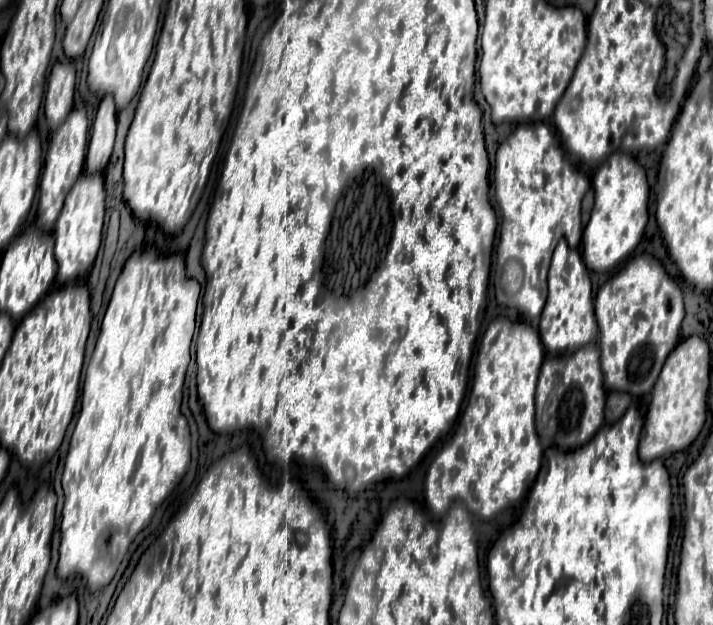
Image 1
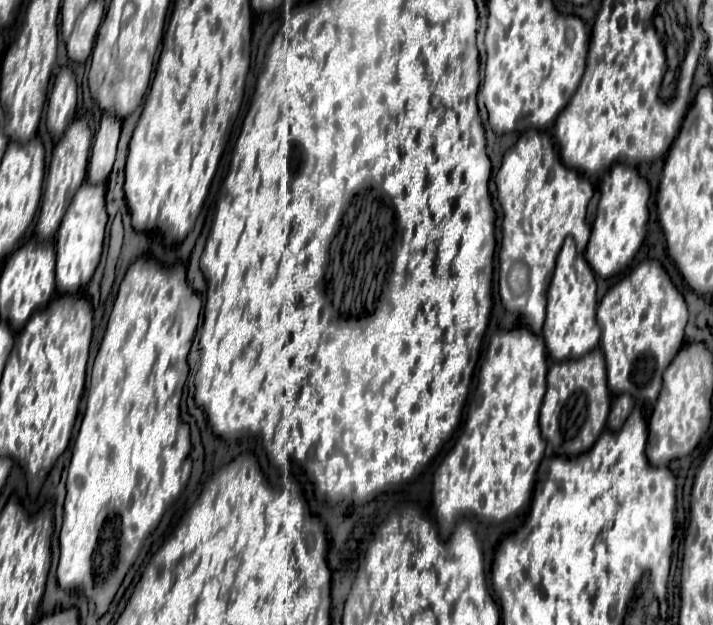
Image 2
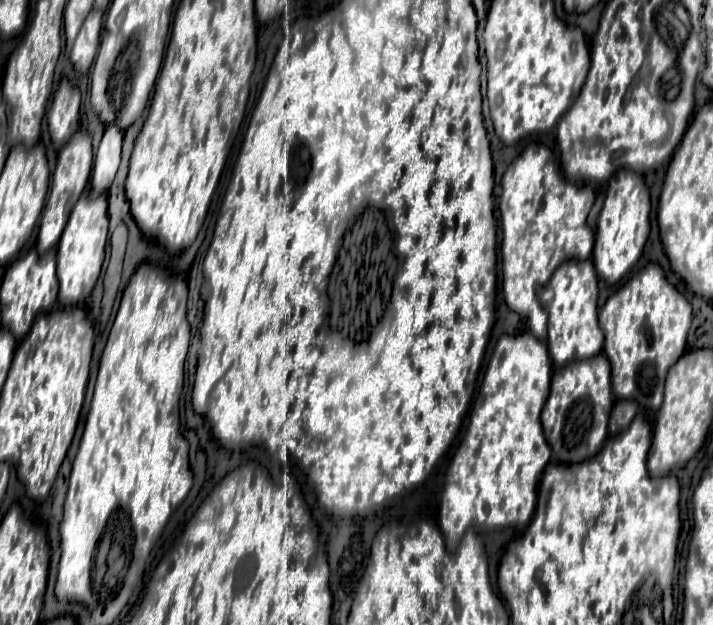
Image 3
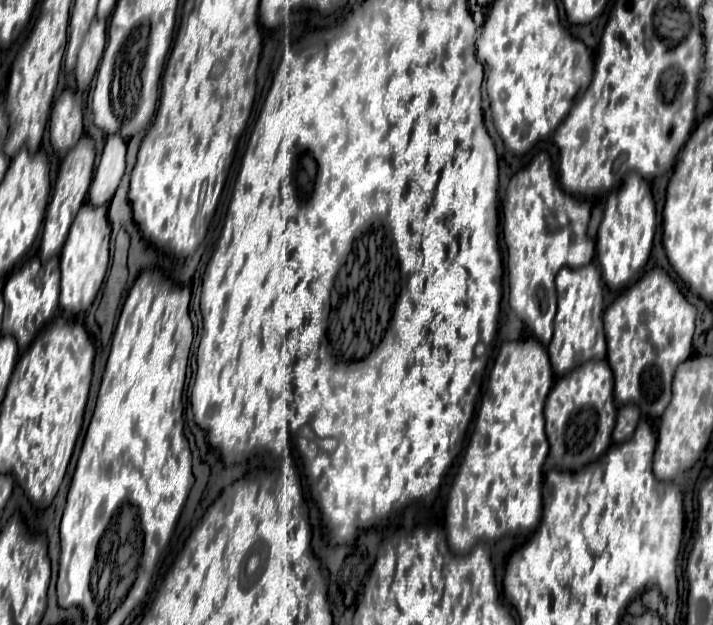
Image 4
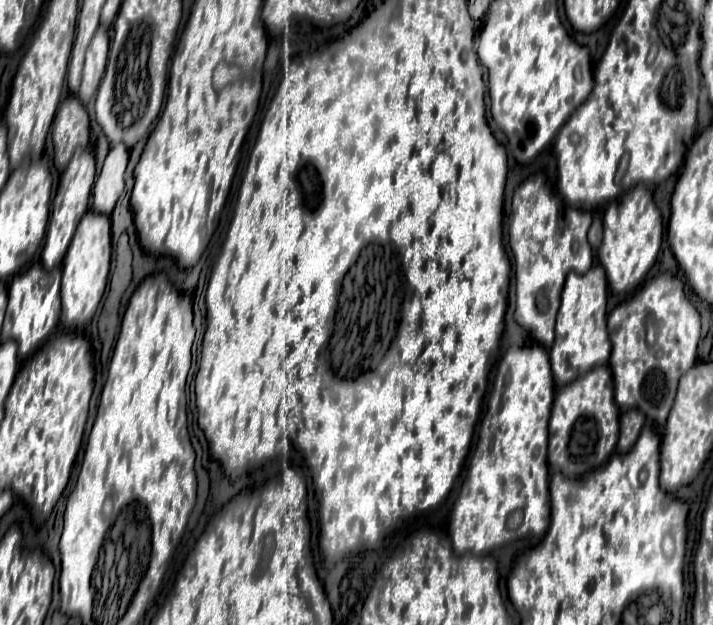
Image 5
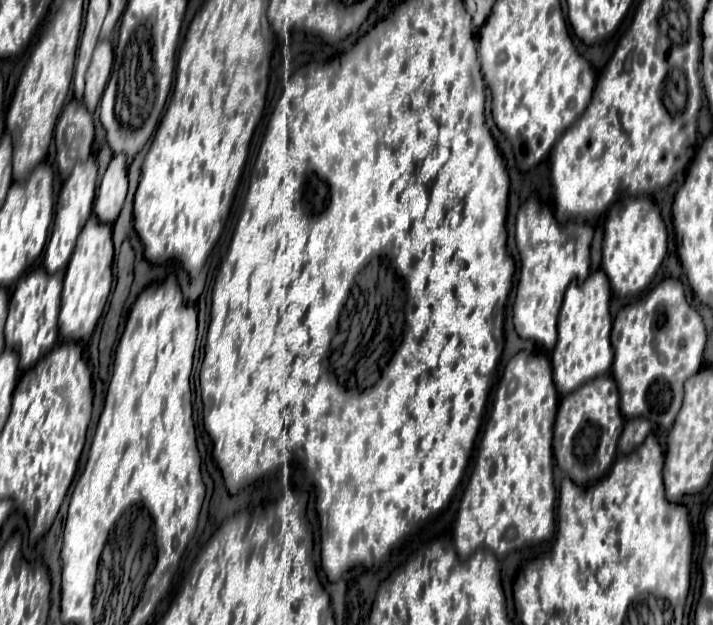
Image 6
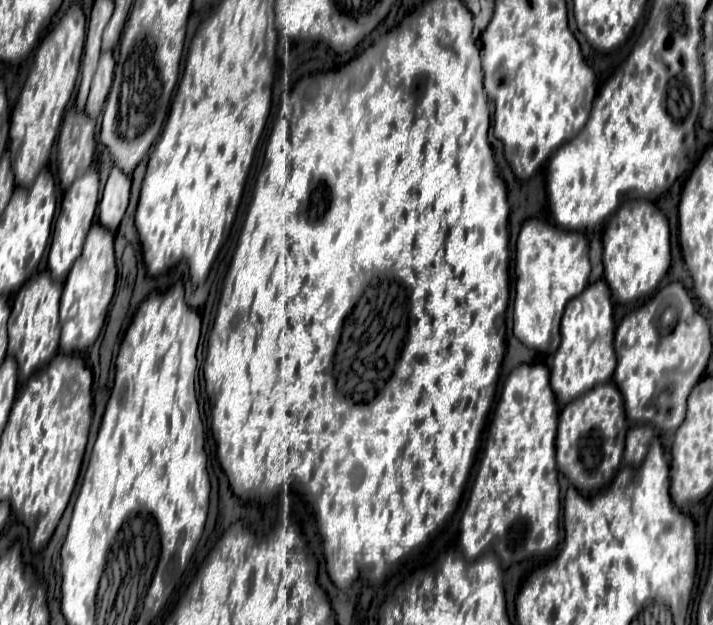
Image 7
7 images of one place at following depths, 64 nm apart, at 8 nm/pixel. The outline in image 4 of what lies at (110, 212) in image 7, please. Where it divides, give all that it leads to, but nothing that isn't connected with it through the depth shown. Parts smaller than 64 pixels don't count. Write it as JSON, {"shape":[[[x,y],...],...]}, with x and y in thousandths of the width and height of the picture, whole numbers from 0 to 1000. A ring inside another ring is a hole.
{"shape":[[[151,218],[140,262],[132,275],[132,288],[123,304],[126,326],[140,330],[157,320],[163,298],[174,278],[174,250],[177,250],[177,224],[171,224],[171,218]]]}

